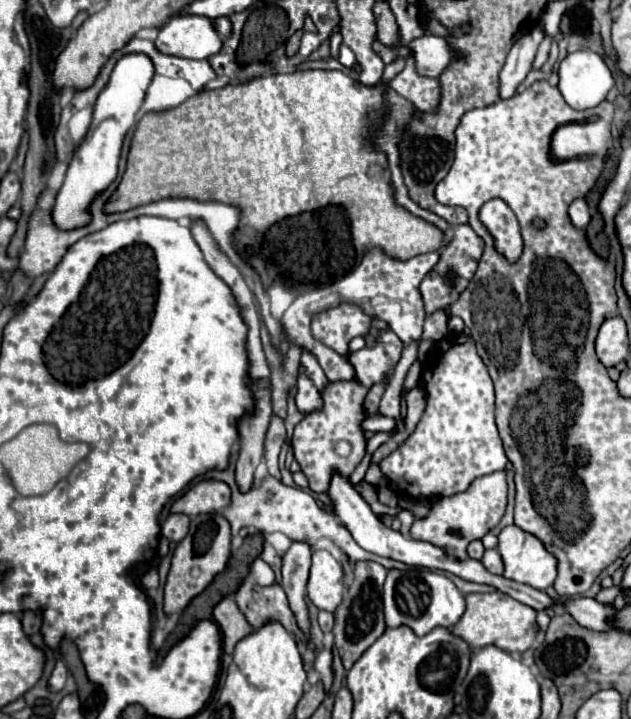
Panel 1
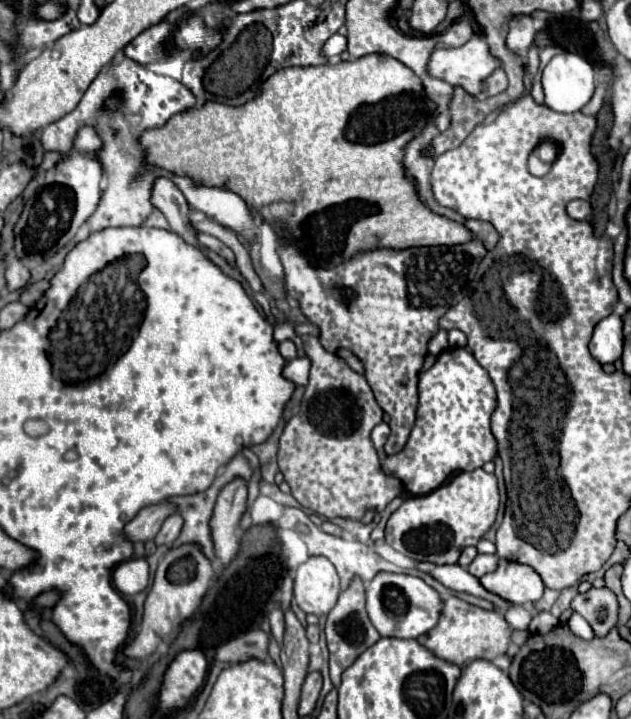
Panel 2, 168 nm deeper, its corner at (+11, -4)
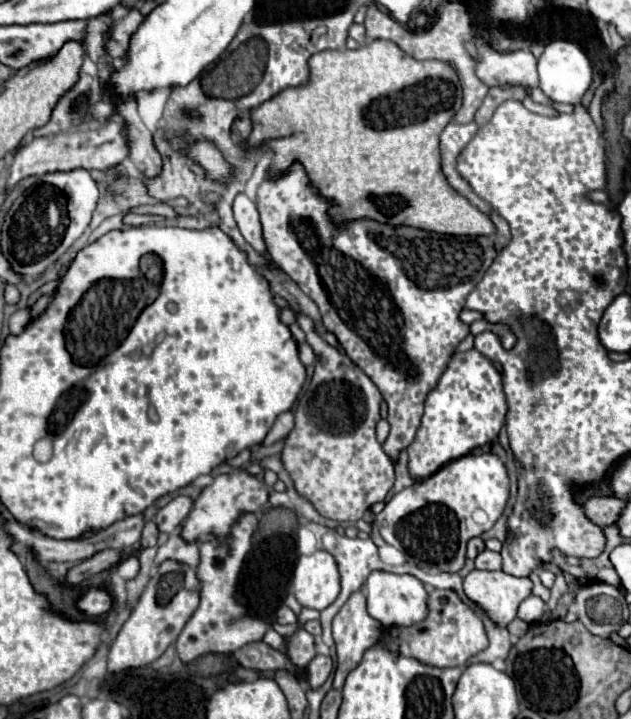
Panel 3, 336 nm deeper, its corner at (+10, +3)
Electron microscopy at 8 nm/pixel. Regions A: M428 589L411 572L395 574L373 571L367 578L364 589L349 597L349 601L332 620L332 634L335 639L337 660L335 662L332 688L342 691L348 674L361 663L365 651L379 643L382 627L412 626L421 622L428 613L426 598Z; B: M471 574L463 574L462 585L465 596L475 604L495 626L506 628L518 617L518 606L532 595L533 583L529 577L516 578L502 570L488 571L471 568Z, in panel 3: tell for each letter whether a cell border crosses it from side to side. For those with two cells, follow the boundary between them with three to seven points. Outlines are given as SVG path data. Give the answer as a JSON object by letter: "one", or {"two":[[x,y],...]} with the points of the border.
{"A":{"two":[[363,590],[366,611],[382,626]]},"B":"one"}

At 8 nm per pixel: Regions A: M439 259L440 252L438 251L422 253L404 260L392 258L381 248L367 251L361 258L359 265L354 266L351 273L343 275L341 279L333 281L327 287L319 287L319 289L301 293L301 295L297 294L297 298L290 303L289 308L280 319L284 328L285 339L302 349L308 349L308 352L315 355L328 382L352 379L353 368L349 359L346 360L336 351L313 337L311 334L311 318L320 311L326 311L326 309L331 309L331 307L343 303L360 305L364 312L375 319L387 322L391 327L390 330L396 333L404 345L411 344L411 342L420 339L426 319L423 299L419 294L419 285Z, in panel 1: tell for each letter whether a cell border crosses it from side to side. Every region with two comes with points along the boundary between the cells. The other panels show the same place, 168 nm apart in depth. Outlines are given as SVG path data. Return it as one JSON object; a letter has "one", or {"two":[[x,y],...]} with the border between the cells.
{"A":"one"}

